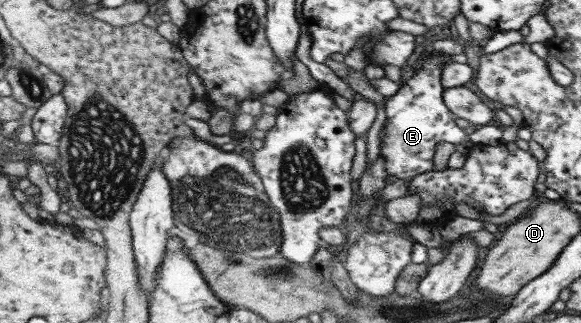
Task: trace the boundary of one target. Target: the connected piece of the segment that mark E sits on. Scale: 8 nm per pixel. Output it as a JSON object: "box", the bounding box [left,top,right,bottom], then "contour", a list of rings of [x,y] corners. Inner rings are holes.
{"box":[379,55,469,179],"contour":[[[443,55],[428,56],[421,69],[399,85],[393,96],[385,99],[385,123],[379,131],[379,158],[385,160],[385,172],[395,178],[410,179],[412,176],[434,170],[433,154],[438,142],[461,144],[469,142],[463,129],[457,127],[454,116],[442,101],[444,89],[439,82]]]}

